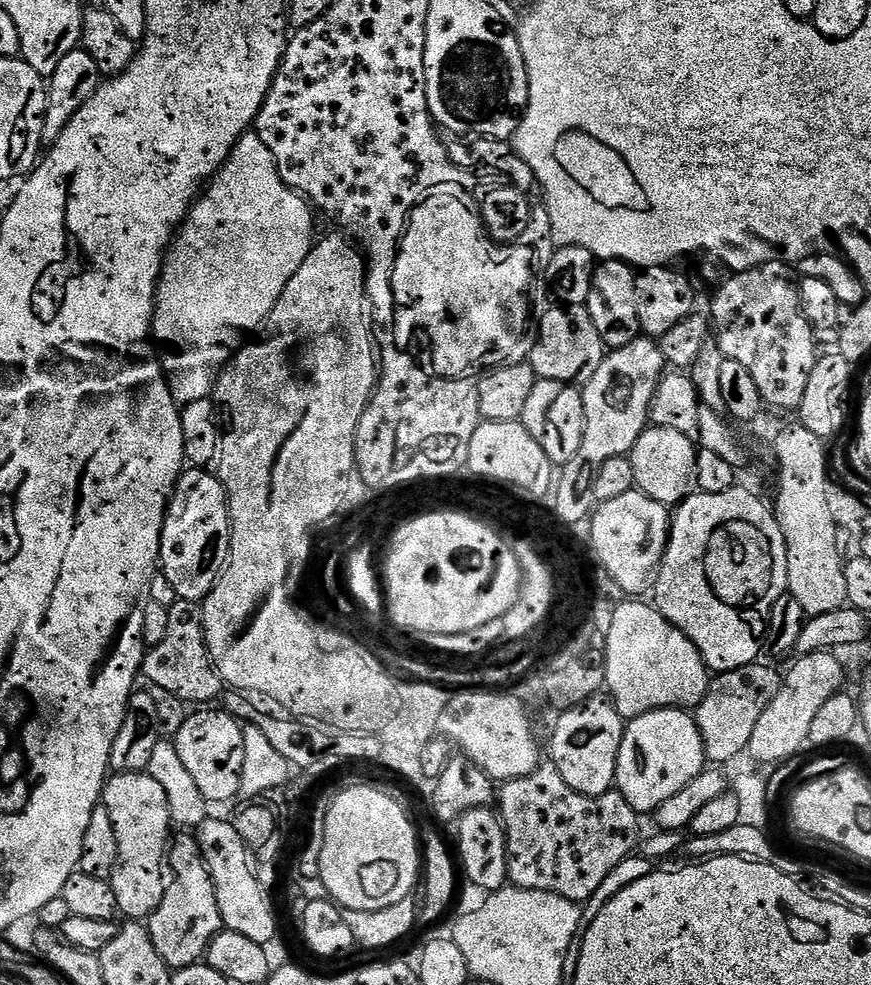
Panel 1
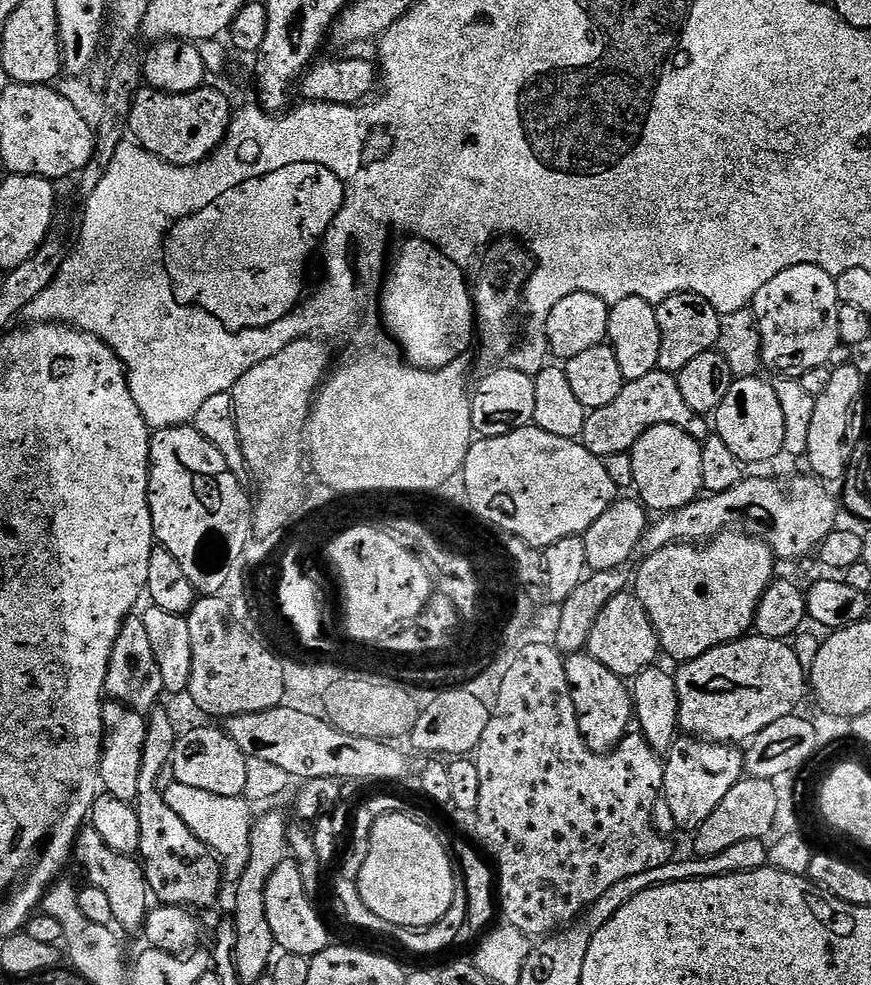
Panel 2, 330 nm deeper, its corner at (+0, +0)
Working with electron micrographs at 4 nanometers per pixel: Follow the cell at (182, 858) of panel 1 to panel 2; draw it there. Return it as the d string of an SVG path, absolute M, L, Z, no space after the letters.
M164 706L157 707L147 717L146 746L142 750L142 771L138 778L138 794L135 798L138 820L142 822L142 846L138 859L144 866L148 891L161 905L175 904L189 910L208 908L220 896L222 869L216 855L166 806L160 771L172 763L172 751L176 745L178 727Z

